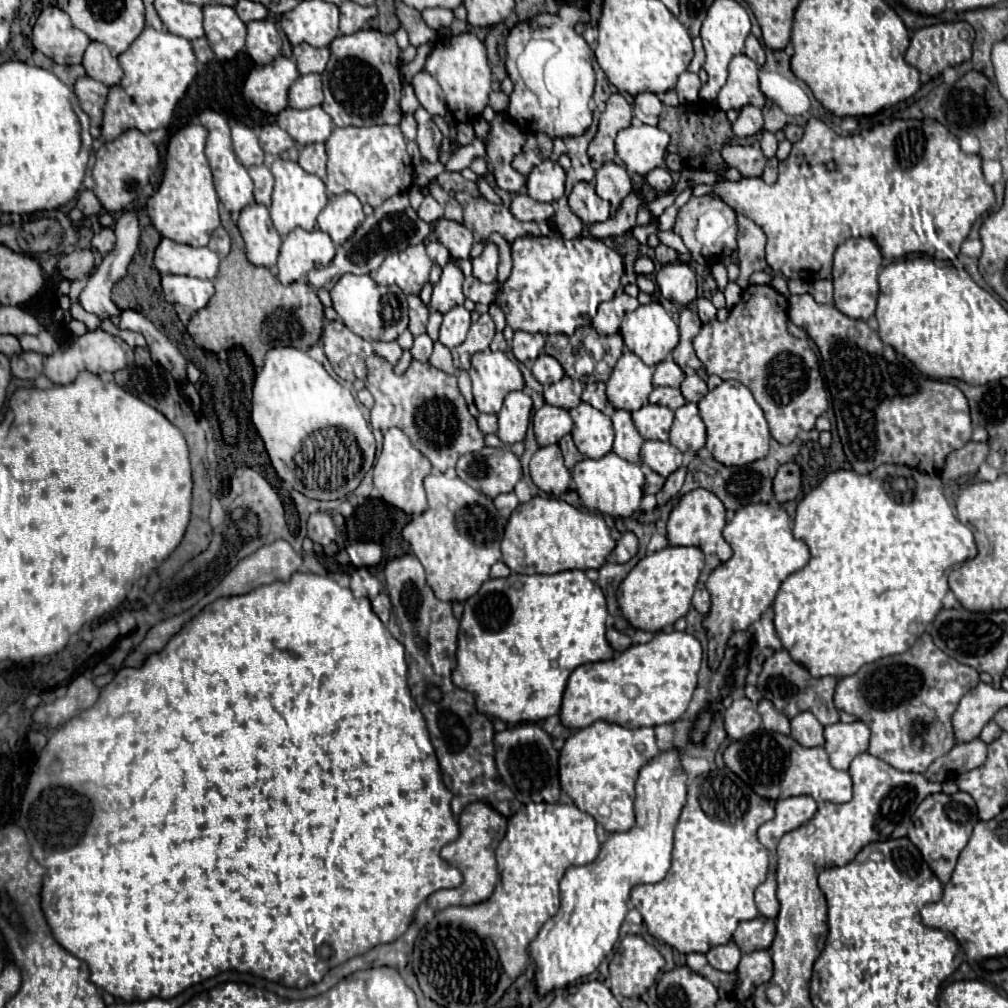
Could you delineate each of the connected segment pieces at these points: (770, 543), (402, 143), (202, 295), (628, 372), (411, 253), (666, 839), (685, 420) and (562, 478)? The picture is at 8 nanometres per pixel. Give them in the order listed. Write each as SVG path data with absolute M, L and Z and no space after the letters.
M750 503L742 507L724 527L722 535L732 547L734 555L716 567L706 581L706 589L712 597L712 607L702 621L708 635L708 667L712 671L718 669L730 635L734 631L746 631L752 623L756 623L772 605L780 583L810 561L808 547L794 539L790 517L778 505Z
M398 125L372 127L334 127L326 141L328 177L326 189L330 195L354 193L362 203L378 207L388 197L404 193L412 185L412 157L406 153L406 139Z
M164 275L162 289L168 303L178 303L192 311L206 307L214 295L214 283L210 279L196 279L188 275Z
M626 349L606 383L608 401L614 409L636 411L648 403L652 389L652 369Z
M424 243L410 245L404 251L388 255L370 275L378 285L398 285L406 295L420 295L428 283L432 261L426 255Z
M678 749L660 751L638 773L636 779L636 825L624 833L610 833L600 855L580 867L570 867L560 881L560 909L546 921L530 945L536 963L536 989L548 993L568 987L596 971L618 941L620 925L628 911L630 889L640 883L658 883L670 869L672 833L686 805L686 771Z
M686 403L676 409L674 423L670 429L670 443L686 455L700 451L706 445L706 427L694 403Z
M558 445L540 447L530 461L530 477L538 489L552 495L562 495L568 489L570 471L564 465L564 457Z

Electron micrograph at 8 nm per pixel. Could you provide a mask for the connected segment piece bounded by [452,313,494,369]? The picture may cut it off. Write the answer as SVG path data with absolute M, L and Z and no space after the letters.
M484 313L484 315L480 315L480 319L478 319L476 323L472 323L466 341L464 341L460 347L454 347L454 349L452 349L456 367L468 369L470 357L472 357L476 351L488 349L492 337L494 337L494 321L490 319L488 313Z

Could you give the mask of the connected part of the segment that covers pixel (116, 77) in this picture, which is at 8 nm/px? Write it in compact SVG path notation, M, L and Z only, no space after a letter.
M92 41L86 47L84 59L82 59L82 67L86 69L86 75L104 83L106 87L114 87L120 83L122 79L122 69L118 65L118 59L110 55L108 45L100 43L100 41Z

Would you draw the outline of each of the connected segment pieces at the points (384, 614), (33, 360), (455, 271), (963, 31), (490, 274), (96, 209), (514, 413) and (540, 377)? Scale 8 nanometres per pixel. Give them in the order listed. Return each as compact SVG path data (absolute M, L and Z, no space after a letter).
M380 593L372 599L372 609L374 613L380 617L382 623L388 623L388 615L390 615L390 599L386 593Z
M22 351L10 359L12 373L20 379L36 379L42 375L42 355L36 351Z
M450 261L442 269L440 281L434 287L430 307L434 307L440 313L446 313L446 311L450 311L456 305L463 305L465 296L462 295L462 283L464 283L462 271L454 265L454 261Z
M966 21L938 23L938 25L922 27L912 35L910 47L908 47L904 59L912 67L916 67L920 73L928 73L930 77L938 77L946 67L954 67L958 63L968 61L972 57L972 43L974 43L974 29Z
M486 243L482 255L472 259L472 269L474 269L474 277L478 277L482 283L496 281L496 273L498 273L498 247L494 243Z
M84 189L84 191L80 191L80 195L78 195L78 203L76 203L76 207L86 215L86 217L90 217L90 215L100 215L100 213L104 213L104 209L102 209L102 205L100 205L100 201L96 199L96 195L92 193L92 191L88 191L88 189Z
M510 391L504 399L504 405L498 415L498 437L502 443L512 445L524 441L528 423L530 423L532 399L524 391Z
M542 353L534 361L534 365L532 365L532 375L536 377L538 383L542 383L544 387L548 387L550 383L556 383L558 379L564 377L564 369L562 369L562 365L554 357Z

